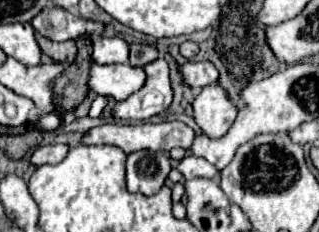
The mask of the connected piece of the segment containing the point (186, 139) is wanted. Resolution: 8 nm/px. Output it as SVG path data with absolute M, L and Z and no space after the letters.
M169 121L169 123L139 123L139 125L99 125L99 127L93 127L89 131L85 131L81 135L81 143L83 145L113 145L113 147L119 147L123 153L135 153L135 151L141 151L141 149L149 149L149 151L165 151L169 153L173 147L183 147L183 149L189 149L193 141L193 131L181 123L181 121Z

